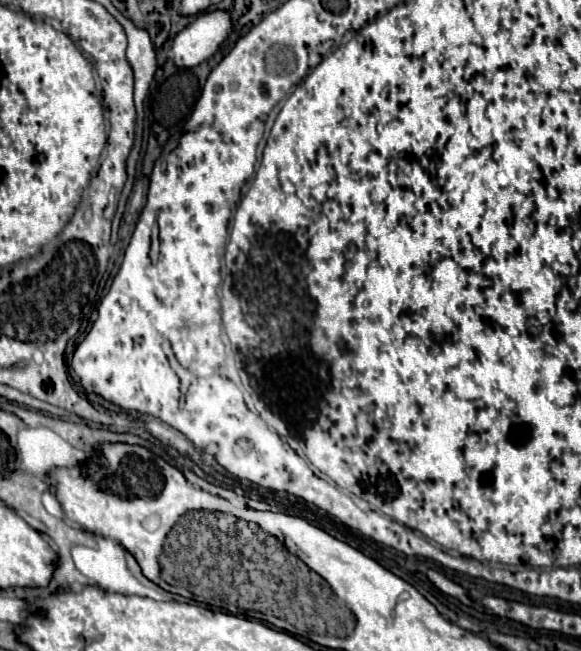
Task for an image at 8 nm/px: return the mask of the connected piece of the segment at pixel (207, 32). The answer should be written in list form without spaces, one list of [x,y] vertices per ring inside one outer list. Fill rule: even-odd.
[[[215,10],[197,16],[171,44],[173,62],[177,68],[193,68],[213,56],[221,42],[231,32],[229,12]]]

